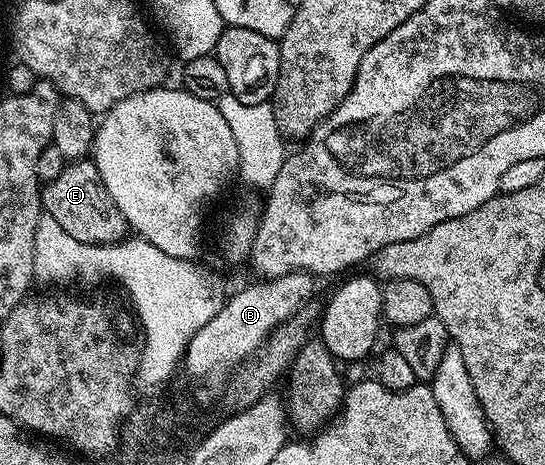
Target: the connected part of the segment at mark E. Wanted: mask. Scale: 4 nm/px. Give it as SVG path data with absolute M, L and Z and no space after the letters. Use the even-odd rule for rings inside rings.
M80 159L67 163L61 175L42 186L39 198L44 214L57 219L57 224L65 227L73 239L81 239L81 243L113 245L128 236L125 215L121 215L117 203L113 203L113 195L109 195L94 160Z

